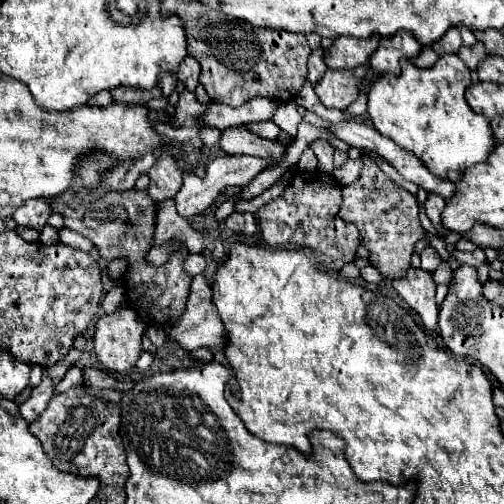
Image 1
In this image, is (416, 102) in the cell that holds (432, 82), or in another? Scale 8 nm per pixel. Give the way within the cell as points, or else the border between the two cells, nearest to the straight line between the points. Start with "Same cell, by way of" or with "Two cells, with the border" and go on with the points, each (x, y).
Same cell, by way of (425, 93)

